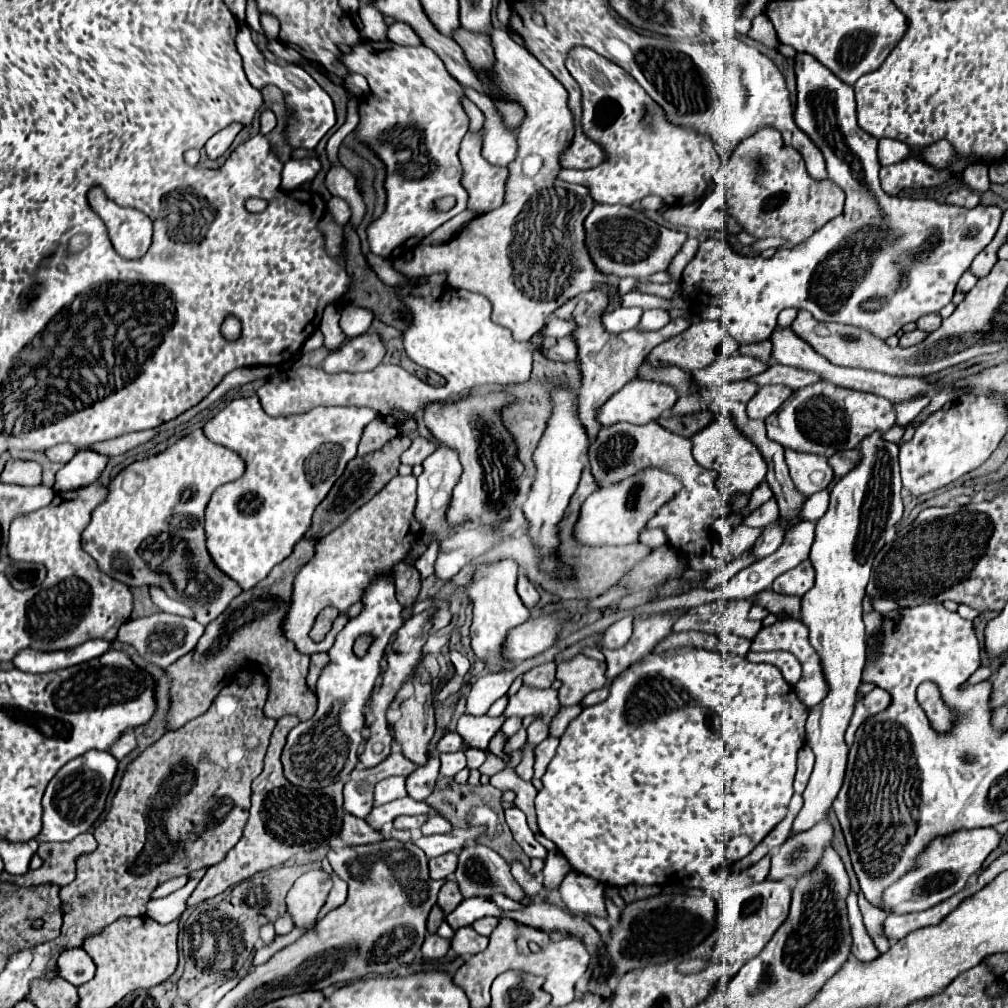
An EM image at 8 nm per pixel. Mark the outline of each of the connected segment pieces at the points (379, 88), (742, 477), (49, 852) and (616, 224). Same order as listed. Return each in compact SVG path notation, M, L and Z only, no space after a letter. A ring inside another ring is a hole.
M387 40L363 41L361 45L355 45L351 49L351 53L343 55L343 63L347 65L349 73L361 74L369 85L369 95L361 99L361 107L359 107L361 123L355 129L355 133L357 139L365 141L371 149L375 149L375 153L387 165L387 213L383 213L367 227L367 237L369 237L371 253L389 259L399 245L407 243L409 239L417 239L419 243L421 239L429 237L439 225L443 225L445 221L467 209L469 195L461 185L463 167L457 157L459 143L469 129L469 121L467 121L469 117L461 105L465 91L449 75L439 55L429 47L423 45L403 47L403 45L391 44ZM447 195L453 195L457 199L457 205L447 213L433 211L433 201Z
M729 411L715 413L713 423L691 437L693 443L693 459L711 471L717 471L717 489L725 497L727 503L735 499L735 495L751 495L755 487L759 487L767 475L767 463L759 449L737 429L735 421L731 421Z
M90 831L78 835L71 843L41 843L37 853L43 859L43 865L33 871L31 879L21 879L19 885L69 885L75 879L77 859L96 848L97 842Z
M599 203L591 209L589 217L585 219L585 231L589 253L599 271L615 275L619 279L633 275L639 281L645 281L649 275L657 271L665 271L669 259L673 259L673 255L681 249L681 245L687 239L687 235L681 231L673 231L663 225L657 227L657 223L647 219L641 211L627 207L625 219L623 205L599 205Z

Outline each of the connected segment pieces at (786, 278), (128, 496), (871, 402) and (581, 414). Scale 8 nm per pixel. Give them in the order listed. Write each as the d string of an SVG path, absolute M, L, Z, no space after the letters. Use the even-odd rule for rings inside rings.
M797 53L795 75L795 123L823 151L829 179L835 181L847 195L845 211L831 219L809 239L805 239L805 243L799 243L793 249L779 249L771 259L739 255L725 239L719 237L703 239L695 257L683 269L683 299L695 305L697 297L705 295L709 305L721 309L721 323L725 323L725 329L735 335L741 345L765 341L773 333L777 315L783 307L805 309L817 321L865 327L873 331L873 335L887 339L895 335L903 325L917 321L921 315L937 313L953 299L959 277L991 243L1001 223L1003 211L999 207L979 205L965 209L947 203L941 205L933 199L899 199L885 195L879 178L881 165L877 155L878 139L857 127L853 87L837 79L827 67L821 67L821 63L811 59L811 55Z
M197 429L169 445L163 453L127 465L111 479L105 501L93 509L91 521L83 531L83 549L97 561L103 573L121 579L129 587L157 583L163 589L171 589L173 579L167 573L149 567L143 559L141 545L149 537L159 537L163 533L169 537L181 537L187 541L191 569L199 571L199 583L203 585L205 579L209 579L213 587L217 587L215 593L235 599L241 593L241 587L237 587L227 575L221 575L205 551L203 513L211 493L217 487L239 479L243 471L245 461L235 451L209 441L203 435L203 429Z
M821 381L797 389L781 405L775 415L775 421L767 423L767 437L771 441L781 443L785 449L831 457L843 449L857 449L859 443L875 431L889 431L895 425L895 419L895 407L891 401L871 393Z
M589 291L585 295L573 297L569 303L565 303L563 307L559 307L555 311L555 317L565 319L565 321L573 321L577 325L577 329L571 333L571 337L577 343L577 349L579 349L579 363L581 363L581 375L583 375L583 387L581 387L579 397L577 397L577 419L583 425L583 429L587 431L589 443L595 441L595 437L597 437L597 433L601 429L601 423L597 421L597 409L613 393L617 393L625 383L629 383L637 375L639 365L645 361L645 357L649 355L649 351L653 347L657 347L659 343L683 333L693 323L691 321L693 313L689 309L685 309L685 313L687 313L685 317L675 317L665 327L661 327L657 331L639 331L635 327L635 329L629 329L629 331L613 335L609 331L605 333L605 327L601 323L601 315L603 315L603 311L607 307L609 307L609 297L605 293ZM579 299L585 299L589 303L589 309L583 315L575 313L575 307L577 307ZM605 345L607 345L607 351L605 351Z

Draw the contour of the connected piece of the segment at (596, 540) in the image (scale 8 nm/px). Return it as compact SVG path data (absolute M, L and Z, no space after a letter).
M647 467L623 481L605 485L591 493L581 507L581 517L575 525L575 535L585 545L625 545L639 541L641 529L657 511L669 503L681 489L681 479L659 467Z

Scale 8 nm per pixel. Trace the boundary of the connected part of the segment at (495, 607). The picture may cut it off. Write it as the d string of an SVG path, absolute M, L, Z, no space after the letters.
M505 559L505 561L491 563L491 565L481 565L475 575L475 581L465 587L467 595L473 601L471 649L473 649L475 657L481 659L491 673L499 673L503 669L503 665L509 661L503 657L503 645L505 645L507 633L513 627L517 627L529 619L529 611L521 603L515 583L517 583L517 565L515 565L515 561Z

